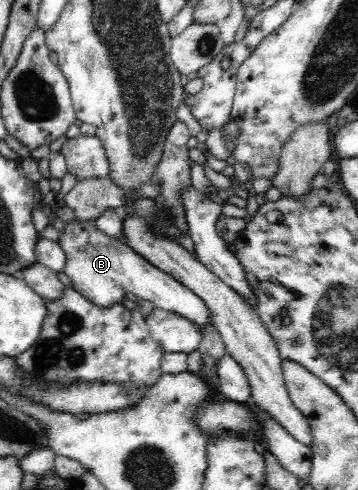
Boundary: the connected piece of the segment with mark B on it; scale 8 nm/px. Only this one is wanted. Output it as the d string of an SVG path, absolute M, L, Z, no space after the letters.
M74 218L63 222L57 242L65 253L65 266L62 271L70 278L71 286L96 306L113 306L123 301L128 292L132 292L139 299L153 302L154 308L178 312L181 316L190 318L191 322L201 329L205 324L211 324L211 314L207 311L203 299L160 268L141 258L124 238L119 240L107 236L98 228L96 218Z

